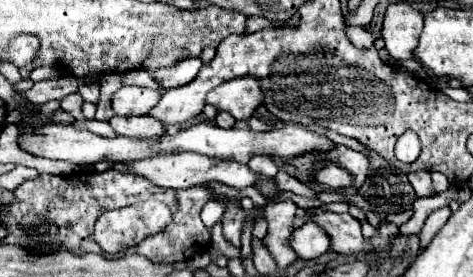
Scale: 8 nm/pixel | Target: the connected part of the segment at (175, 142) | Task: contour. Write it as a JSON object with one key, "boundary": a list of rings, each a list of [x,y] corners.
{"boundary":[[[202,121],[198,125],[192,125],[188,129],[178,131],[176,135],[164,135],[162,143],[170,145],[170,149],[178,149],[180,153],[182,151],[194,151],[194,153],[202,153],[206,157],[222,157],[222,159],[232,159],[238,163],[248,163],[248,159],[254,155],[294,157],[294,155],[302,155],[308,151],[330,151],[334,147],[332,141],[308,131],[302,125],[284,125],[284,129],[280,129],[280,131],[272,129],[266,133],[256,133],[250,129],[236,129],[236,127],[220,129],[212,121]]]}

